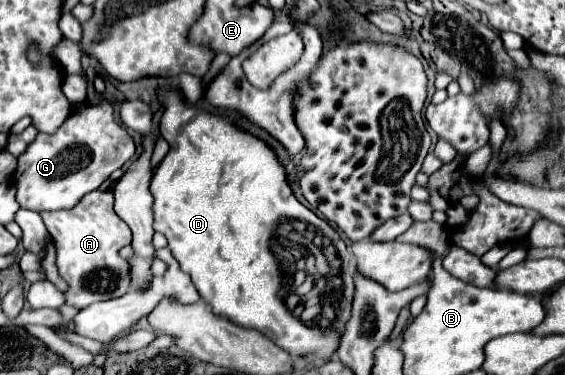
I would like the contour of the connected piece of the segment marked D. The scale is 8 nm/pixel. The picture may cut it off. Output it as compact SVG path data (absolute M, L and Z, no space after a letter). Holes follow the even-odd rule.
M160 86L158 102L164 108L158 130L170 144L170 152L156 168L150 184L154 196L154 230L166 236L172 256L192 278L202 300L210 304L214 314L226 316L242 328L254 328L270 336L292 356L312 354L330 358L336 352L338 334L342 334L342 326L350 318L350 300L344 298L354 294L350 274L352 254L340 234L296 200L288 186L284 166L264 140L248 134L224 114L210 114L190 106L182 90L174 86ZM280 218L298 218L316 226L338 250L344 290L328 336L326 330L308 328L296 320L280 298L282 271L270 250L270 240Z

